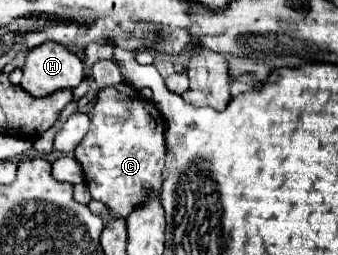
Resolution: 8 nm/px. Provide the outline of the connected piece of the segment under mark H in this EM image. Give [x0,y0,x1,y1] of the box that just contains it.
[20,42,84,96]

